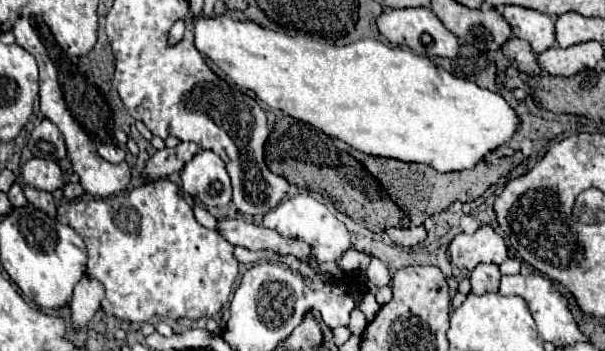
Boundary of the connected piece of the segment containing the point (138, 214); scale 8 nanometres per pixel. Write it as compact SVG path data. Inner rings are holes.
M170 179L144 183L110 199L66 201L58 207L56 219L68 223L84 239L88 247L86 275L98 279L104 285L106 297L102 299L100 309L106 315L112 315L126 323L146 323L150 317L154 317L154 313L172 319L198 319L220 313L222 307L228 303L232 285L238 277L234 245L226 243L226 239L218 235L218 231L206 229L194 219L194 213L184 201L180 187ZM144 219L158 219L158 223L150 223L146 231L138 231L138 227L144 225Z

